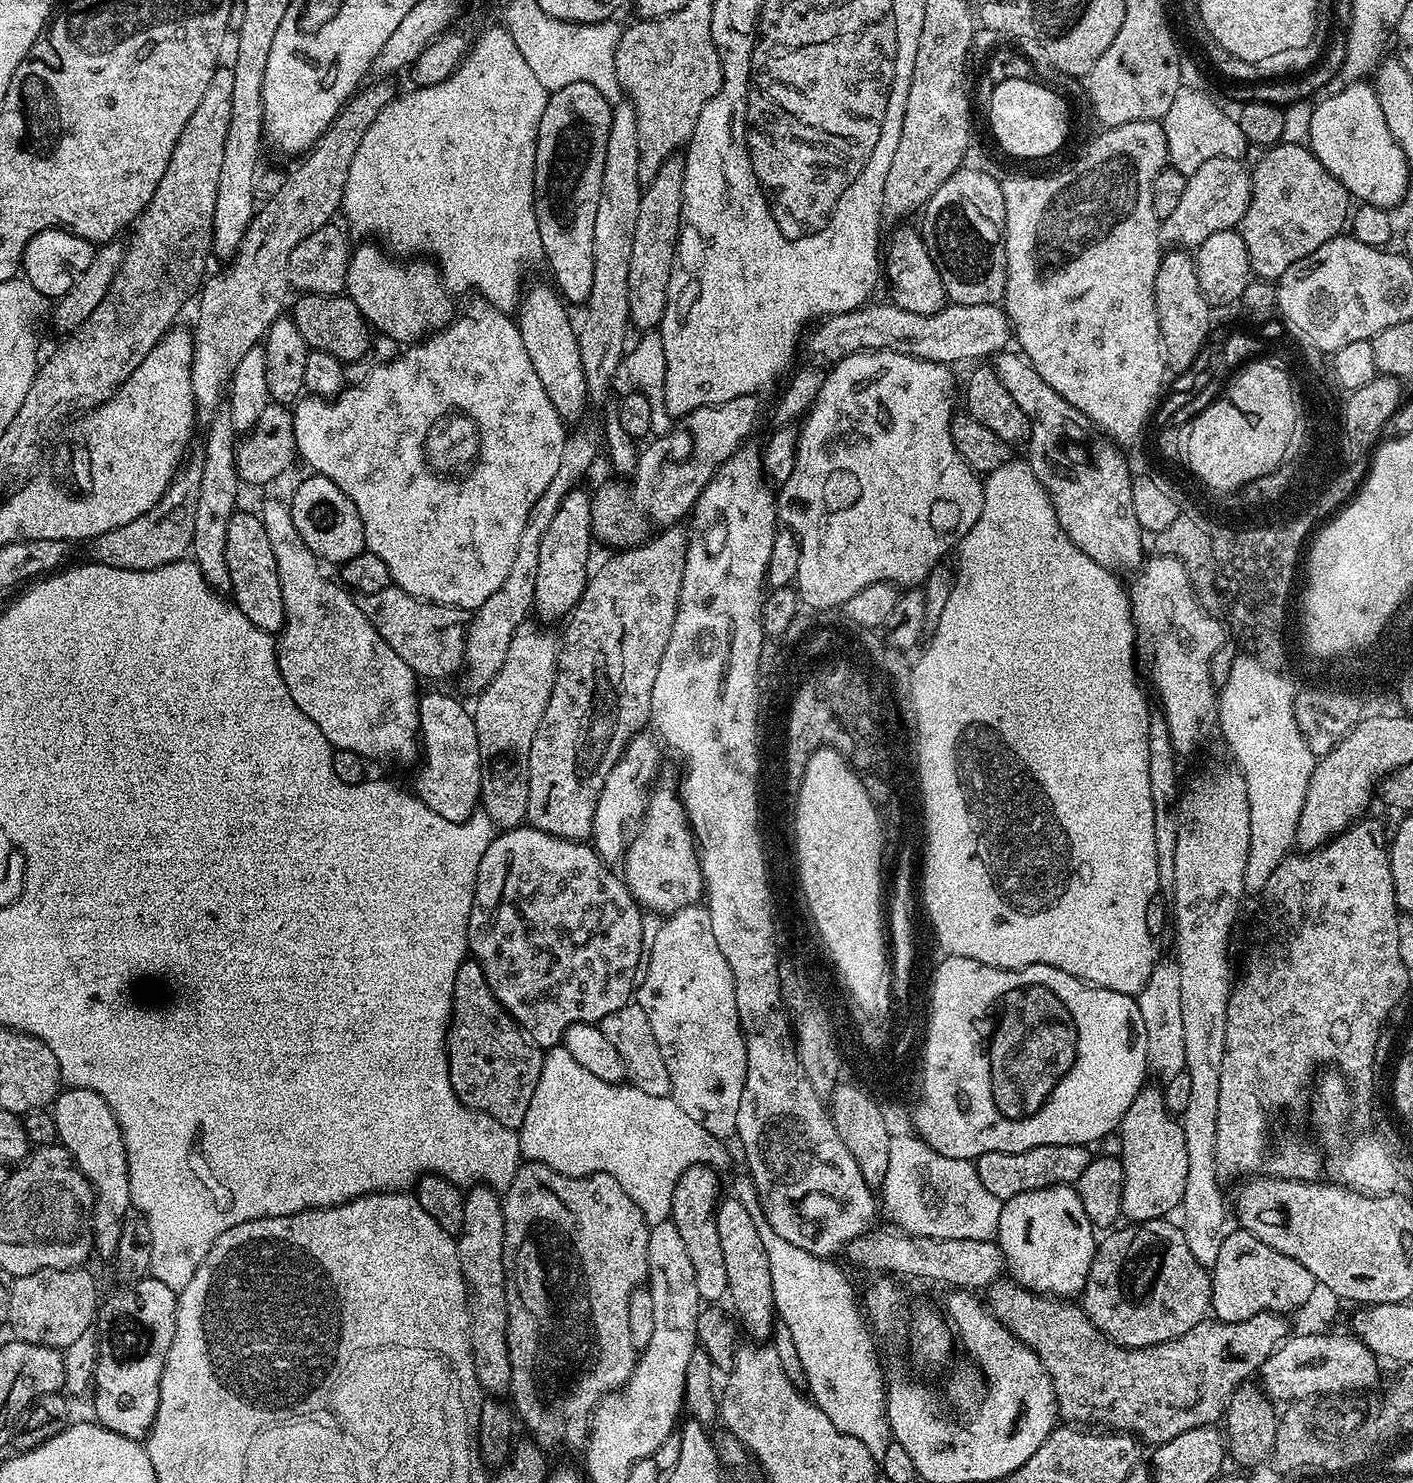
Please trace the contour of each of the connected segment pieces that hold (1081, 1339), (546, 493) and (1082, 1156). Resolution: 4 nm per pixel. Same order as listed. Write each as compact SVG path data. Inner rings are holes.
M1008 1278L996 1280L989 1286L986 1303L992 1316L1010 1329L1014 1338L1023 1342L1042 1362L1046 1374L1050 1374L1056 1395L1056 1411L1061 1421L1129 1432L1148 1446L1170 1442L1170 1438L1178 1438L1178 1434L1186 1434L1186 1430L1215 1425L1226 1411L1228 1397L1247 1381L1244 1380L1247 1376L1255 1377L1259 1373L1266 1358L1270 1358L1270 1354L1284 1343L1290 1332L1287 1315L1263 1312L1242 1322L1206 1318L1194 1326L1194 1330L1186 1330L1186 1334L1170 1342L1149 1348L1122 1348L1107 1340L1088 1321L1079 1303L1021 1288Z
M569 431L562 446L562 462L554 474L550 486L542 492L542 498L534 504L528 519L526 530L522 530L522 542L518 542L518 554L514 554L514 566L510 566L510 574L506 582L490 596L488 601L475 609L466 628L466 682L474 692L483 691L493 678L502 670L502 662L506 662L506 654L510 650L510 642L516 637L521 624L529 619L534 608L534 586L538 582L538 546L542 542L542 534L550 522L554 522L554 514L558 514L558 506L562 506L562 498L572 492L581 483L580 479L592 468L596 455L602 452L602 436L596 432Z
M1047 1144L1034 1146L1034 1150L982 1154L974 1163L982 1186L986 1186L994 1198L1003 1202L1018 1194L1053 1188L1059 1184L1075 1185L1094 1158L1093 1153L1088 1152L1091 1151L1082 1144Z

